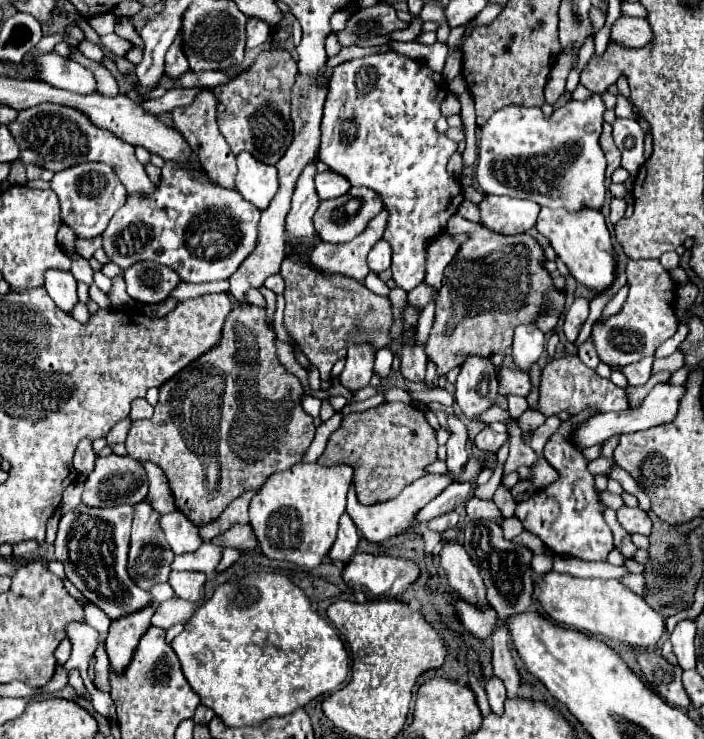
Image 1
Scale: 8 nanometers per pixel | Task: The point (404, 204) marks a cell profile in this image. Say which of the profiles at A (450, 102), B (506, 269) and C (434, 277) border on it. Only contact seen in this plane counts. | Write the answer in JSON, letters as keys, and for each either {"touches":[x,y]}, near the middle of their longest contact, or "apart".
{"A":{"touches":[441,102]},"B":{"touches":[449,220]},"C":{"touches":[426,255]}}

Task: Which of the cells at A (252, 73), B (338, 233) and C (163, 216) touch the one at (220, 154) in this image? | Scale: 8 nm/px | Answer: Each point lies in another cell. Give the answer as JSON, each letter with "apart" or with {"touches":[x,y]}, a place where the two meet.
{"A":{"touches":[218,125]},"B":"apart","C":{"touches":[222,185]}}

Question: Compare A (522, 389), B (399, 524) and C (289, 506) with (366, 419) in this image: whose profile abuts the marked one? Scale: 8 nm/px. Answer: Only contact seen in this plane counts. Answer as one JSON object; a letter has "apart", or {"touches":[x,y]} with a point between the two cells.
{"A":"apart","B":{"touches":[397,494]},"C":{"touches":[339,464]}}

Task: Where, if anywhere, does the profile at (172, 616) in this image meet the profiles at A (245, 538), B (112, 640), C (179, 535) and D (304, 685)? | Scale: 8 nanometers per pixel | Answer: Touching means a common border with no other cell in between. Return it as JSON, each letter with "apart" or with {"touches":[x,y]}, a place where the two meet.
{"A":"apart","B":{"touches":[153,614]},"C":"apart","D":{"touches":[192,615]}}

